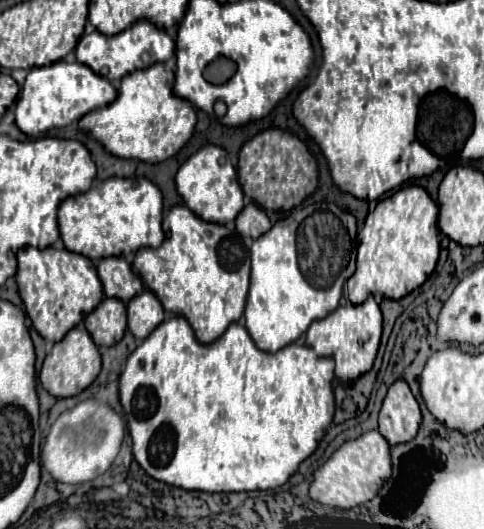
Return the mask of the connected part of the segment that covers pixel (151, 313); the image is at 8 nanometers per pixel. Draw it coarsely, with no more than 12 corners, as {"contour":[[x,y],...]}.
{"contour":[[149,291],[127,303],[135,339],[145,339],[163,321],[163,307]]}

